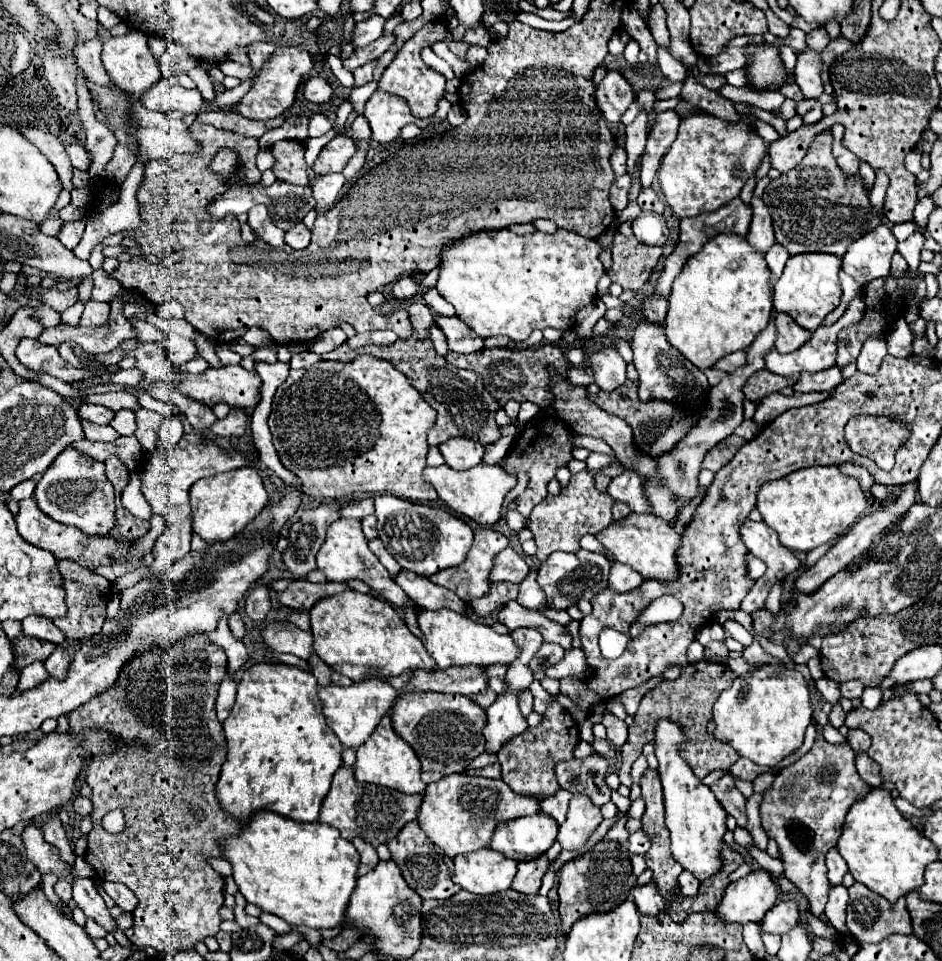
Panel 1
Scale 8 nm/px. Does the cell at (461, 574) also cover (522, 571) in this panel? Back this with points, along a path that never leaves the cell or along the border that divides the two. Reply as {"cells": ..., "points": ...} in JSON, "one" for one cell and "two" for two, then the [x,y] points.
{"cells":"two","points":[[491,584],[489,582],[489,576],[490,571],[493,569],[494,557],[509,546]]}

